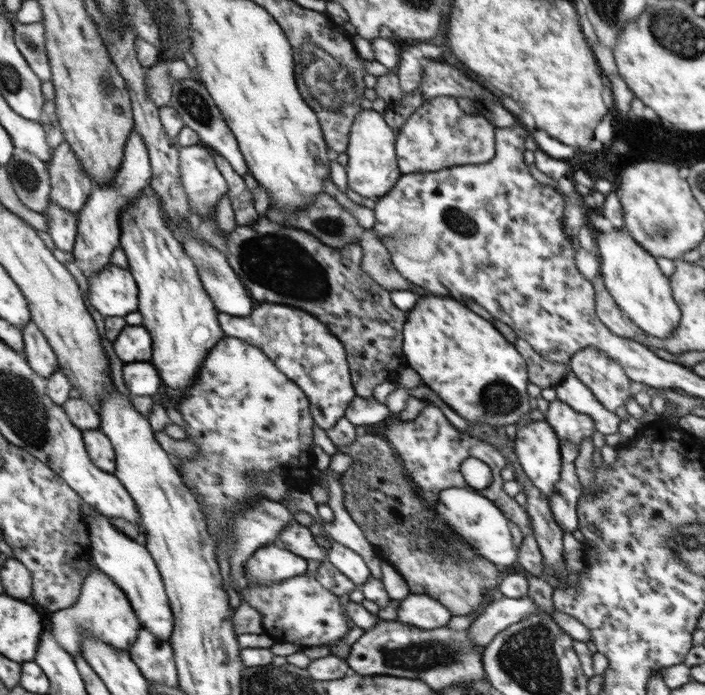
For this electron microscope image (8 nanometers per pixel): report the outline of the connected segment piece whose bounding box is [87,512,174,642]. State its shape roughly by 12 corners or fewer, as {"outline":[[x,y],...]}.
{"outline":[[99,512],[92,564],[124,591],[141,627],[170,642],[165,584],[140,539]]}

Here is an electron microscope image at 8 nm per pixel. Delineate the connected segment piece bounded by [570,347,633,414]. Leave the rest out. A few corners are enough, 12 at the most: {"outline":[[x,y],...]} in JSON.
{"outline":[[597,347],[570,366],[610,413],[624,406],[631,379]]}

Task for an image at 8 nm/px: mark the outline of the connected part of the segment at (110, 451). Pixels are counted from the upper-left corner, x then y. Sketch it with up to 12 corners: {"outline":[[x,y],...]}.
{"outline":[[100,429],[83,430],[90,460],[115,474],[116,453]]}

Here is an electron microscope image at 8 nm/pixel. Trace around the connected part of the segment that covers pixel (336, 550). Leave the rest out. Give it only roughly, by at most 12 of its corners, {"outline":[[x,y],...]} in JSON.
{"outline":[[332,541],[327,558],[357,588],[371,577],[364,559]]}

